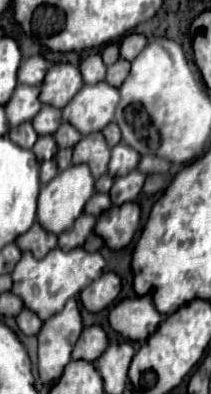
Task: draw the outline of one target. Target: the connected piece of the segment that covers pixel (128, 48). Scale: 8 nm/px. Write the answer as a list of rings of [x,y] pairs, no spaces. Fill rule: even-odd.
[[[129,34],[119,44],[121,56],[131,62],[131,60],[135,60],[139,56],[139,52],[145,48],[145,44],[147,44],[147,38],[143,34]]]

